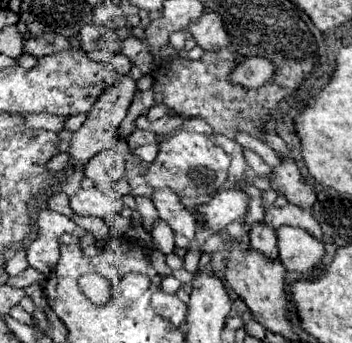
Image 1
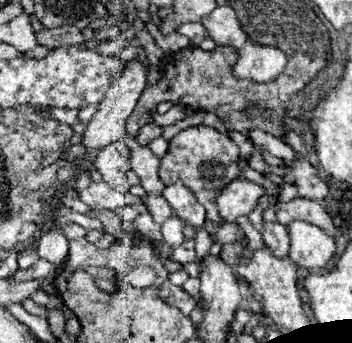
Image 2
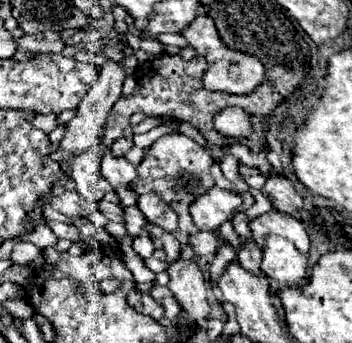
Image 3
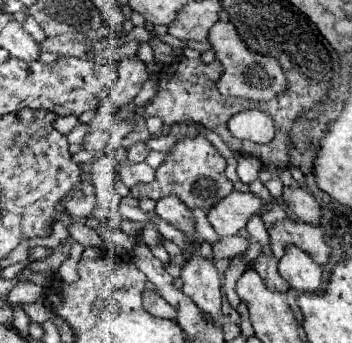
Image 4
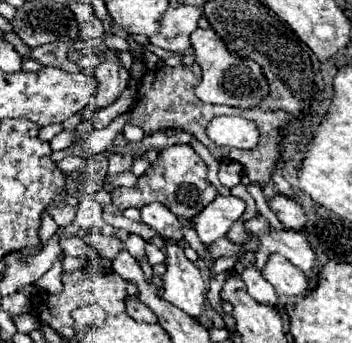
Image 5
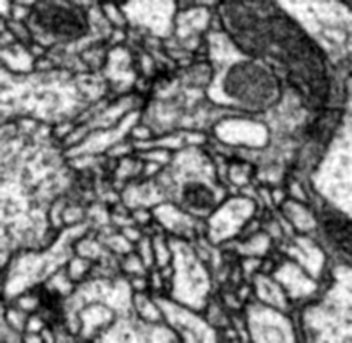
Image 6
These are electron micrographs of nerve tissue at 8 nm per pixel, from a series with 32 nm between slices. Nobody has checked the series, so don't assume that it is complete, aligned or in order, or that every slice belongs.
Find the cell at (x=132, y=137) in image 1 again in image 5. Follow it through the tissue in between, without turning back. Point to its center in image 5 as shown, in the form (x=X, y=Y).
(x=118, y=164)

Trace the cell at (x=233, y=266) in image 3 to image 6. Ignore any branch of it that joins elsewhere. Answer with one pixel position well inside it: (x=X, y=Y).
(x=273, y=333)

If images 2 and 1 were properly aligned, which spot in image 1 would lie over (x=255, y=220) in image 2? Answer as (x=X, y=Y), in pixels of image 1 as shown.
(x=246, y=228)

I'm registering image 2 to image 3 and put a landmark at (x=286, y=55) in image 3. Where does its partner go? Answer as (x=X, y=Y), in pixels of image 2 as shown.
(x=311, y=44)

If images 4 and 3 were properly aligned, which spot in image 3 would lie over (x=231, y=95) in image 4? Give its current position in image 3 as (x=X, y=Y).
(x=214, y=90)

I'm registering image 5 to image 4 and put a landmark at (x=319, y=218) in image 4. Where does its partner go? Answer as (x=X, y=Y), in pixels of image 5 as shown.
(x=300, y=222)

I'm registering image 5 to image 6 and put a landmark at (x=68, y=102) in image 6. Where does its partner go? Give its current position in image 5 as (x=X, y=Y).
(x=60, y=103)

